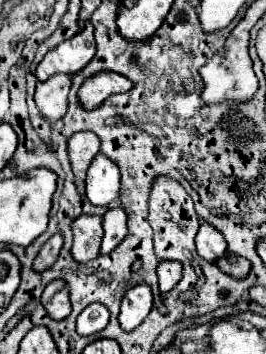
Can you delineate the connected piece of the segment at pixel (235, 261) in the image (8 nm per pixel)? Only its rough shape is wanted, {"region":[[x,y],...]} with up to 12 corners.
{"region":[[226,252],[218,268],[234,278],[246,278],[250,262]]}

